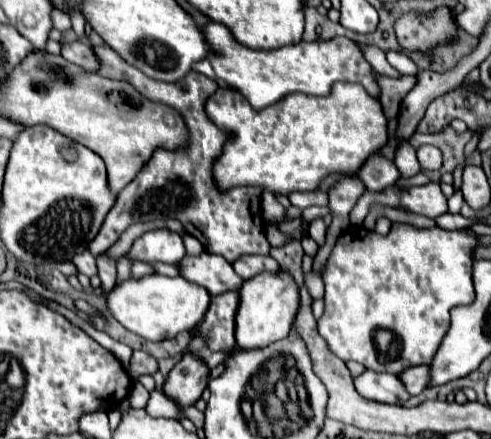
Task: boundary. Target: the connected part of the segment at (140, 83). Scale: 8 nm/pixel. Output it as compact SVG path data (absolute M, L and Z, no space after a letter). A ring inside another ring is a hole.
M107 45L95 47L95 53L103 61L99 75L119 81L129 81L147 99L175 107L183 115L191 133L189 133L189 149L181 149L181 151L157 149L151 161L137 175L137 179L119 193L117 203L109 211L99 235L89 243L91 255L97 257L105 253L131 223L149 221L149 219L167 219L167 217L179 219L185 225L187 233L203 243L203 249L207 253L223 255L229 263L249 253L269 255L271 245L265 237L265 221L261 213L263 189L241 185L229 191L221 191L213 179L213 163L223 153L223 145L229 139L229 135L223 133L205 113L205 103L217 91L217 83L195 71L187 73L185 79L175 83L153 81L151 77L145 77L141 71L125 63Z

